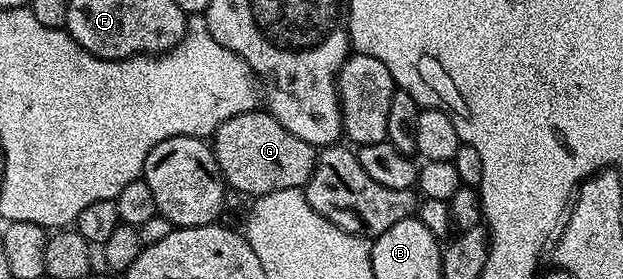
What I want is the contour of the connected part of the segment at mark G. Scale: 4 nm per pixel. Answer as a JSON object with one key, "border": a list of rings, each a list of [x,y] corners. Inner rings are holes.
{"border":[[[259,107],[225,119],[214,131],[213,148],[224,182],[239,193],[251,193],[252,198],[274,189],[303,189],[313,175],[317,156],[316,146],[285,131],[274,115]]]}

